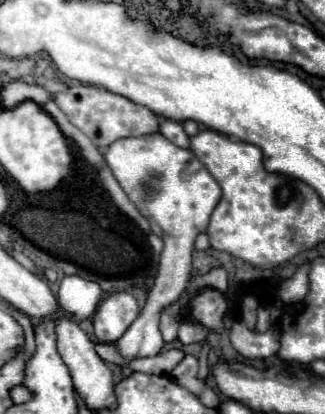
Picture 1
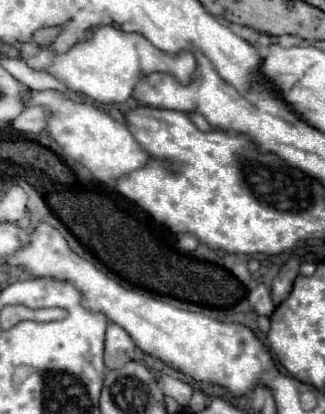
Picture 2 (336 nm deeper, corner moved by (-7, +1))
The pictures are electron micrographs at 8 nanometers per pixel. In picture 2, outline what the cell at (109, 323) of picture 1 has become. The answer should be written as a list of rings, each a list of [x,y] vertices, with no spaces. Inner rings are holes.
[[[109,324],[105,334],[105,366],[109,370],[123,368],[127,362],[133,360],[133,352],[135,344],[131,336],[117,324]]]

